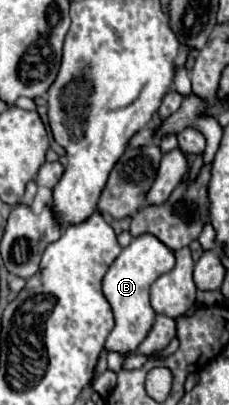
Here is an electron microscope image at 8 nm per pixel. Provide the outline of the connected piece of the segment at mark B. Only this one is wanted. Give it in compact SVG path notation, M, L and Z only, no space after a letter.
M141 235L127 245L121 255L111 263L107 275L103 277L103 295L109 301L115 315L115 329L105 341L109 353L119 353L121 357L131 357L137 353L141 341L147 337L155 323L155 311L149 303L149 289L155 279L169 273L175 265L173 251L167 249L157 237Z

